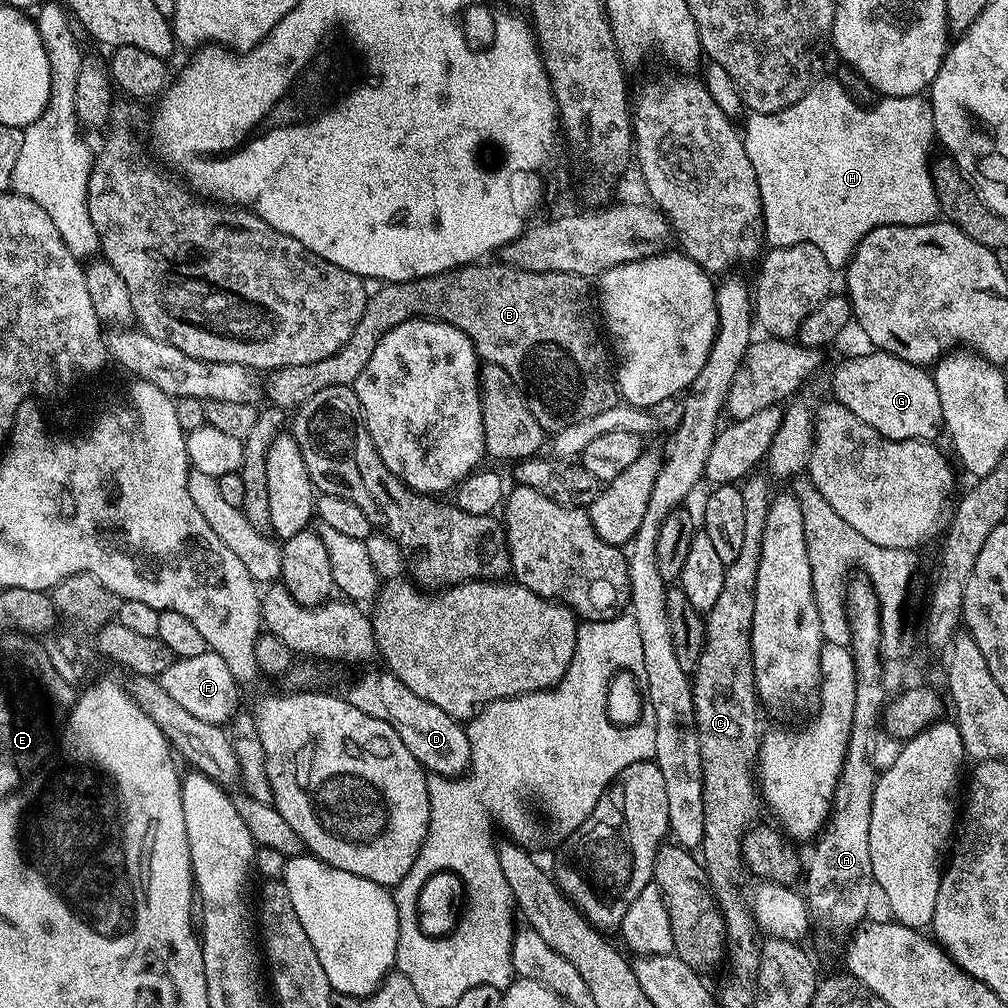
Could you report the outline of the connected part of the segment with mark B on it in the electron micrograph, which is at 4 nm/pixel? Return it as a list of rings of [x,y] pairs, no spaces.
[[[465,266],[459,270],[439,272],[436,276],[423,276],[417,280],[381,283],[377,287],[380,289],[369,295],[366,310],[347,347],[330,358],[324,358],[322,362],[273,368],[265,375],[268,376],[264,380],[267,403],[274,408],[295,410],[301,408],[310,398],[314,398],[318,390],[326,390],[326,386],[355,385],[358,374],[362,374],[366,362],[370,362],[370,354],[374,354],[374,346],[378,346],[380,339],[390,330],[394,330],[394,326],[417,318],[444,320],[464,331],[472,339],[481,361],[488,363],[489,360],[490,363],[497,364],[504,371],[501,373],[517,384],[528,397],[528,405],[534,418],[545,430],[559,430],[572,423],[583,422],[586,418],[610,410],[618,403],[614,364],[613,361],[612,364],[608,361],[610,348],[598,323],[594,292],[593,289],[592,292],[588,289],[589,277],[565,272],[527,272],[519,266],[474,267],[478,266]]]

